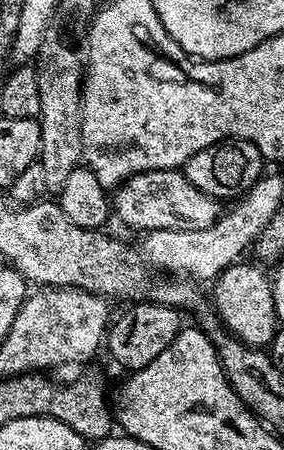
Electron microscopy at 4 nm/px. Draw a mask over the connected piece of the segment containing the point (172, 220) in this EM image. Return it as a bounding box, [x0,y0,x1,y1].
[110,170,204,232]

